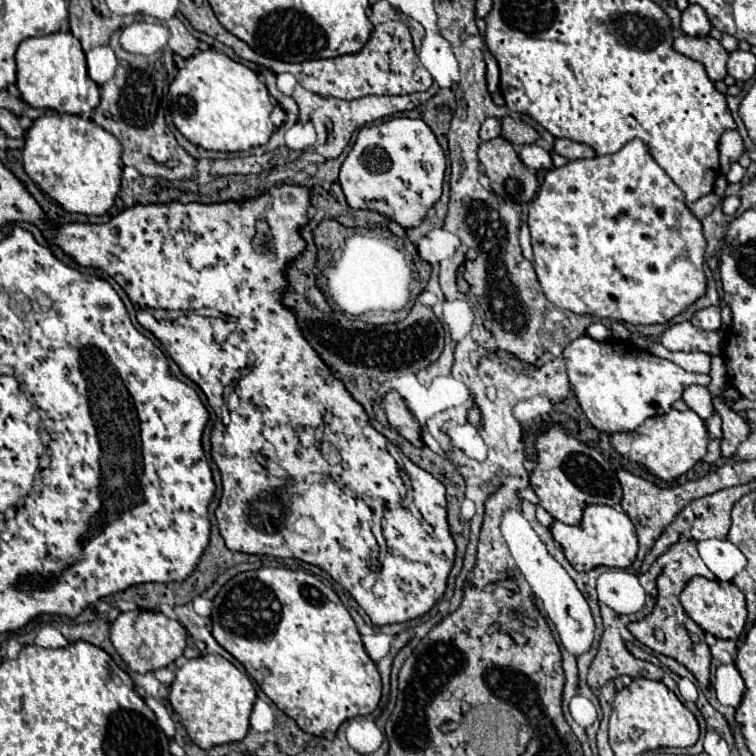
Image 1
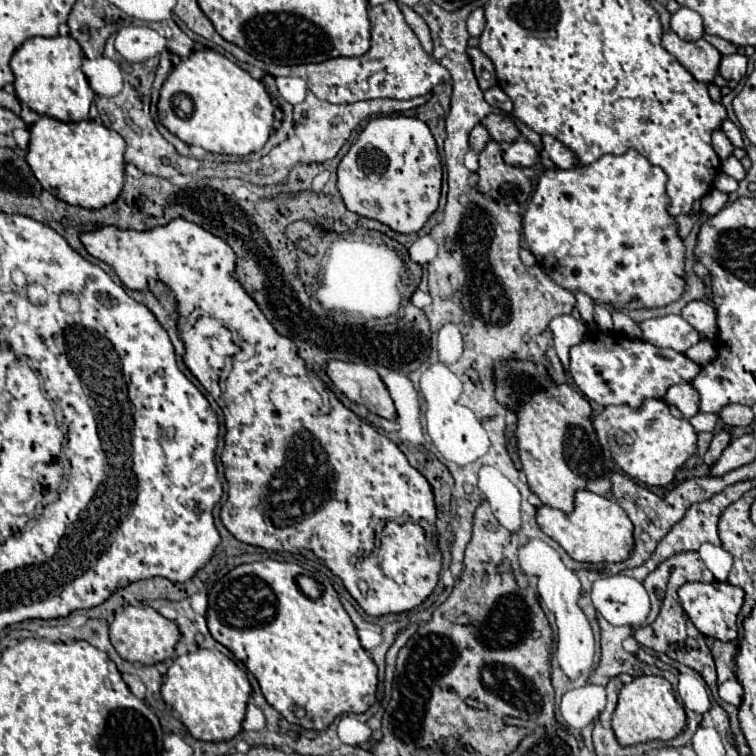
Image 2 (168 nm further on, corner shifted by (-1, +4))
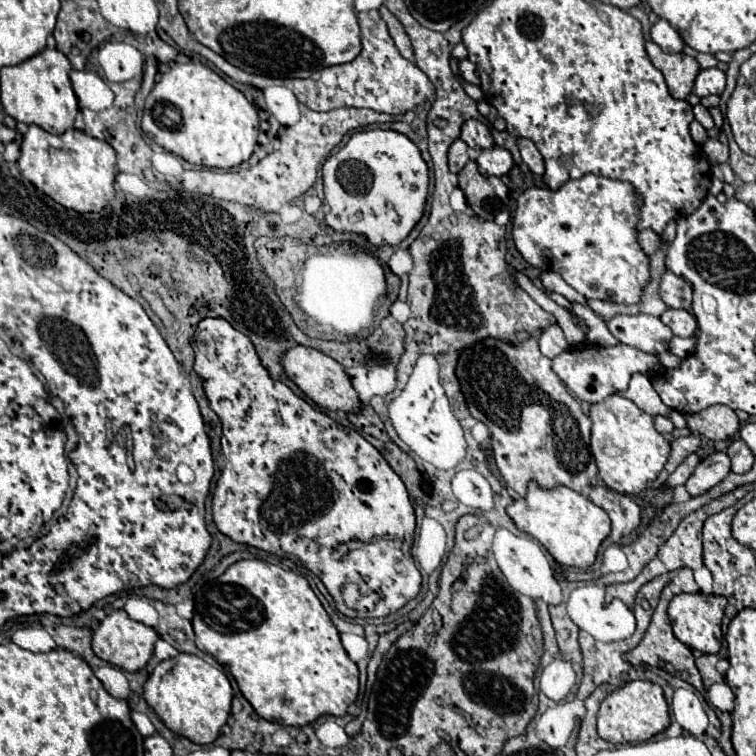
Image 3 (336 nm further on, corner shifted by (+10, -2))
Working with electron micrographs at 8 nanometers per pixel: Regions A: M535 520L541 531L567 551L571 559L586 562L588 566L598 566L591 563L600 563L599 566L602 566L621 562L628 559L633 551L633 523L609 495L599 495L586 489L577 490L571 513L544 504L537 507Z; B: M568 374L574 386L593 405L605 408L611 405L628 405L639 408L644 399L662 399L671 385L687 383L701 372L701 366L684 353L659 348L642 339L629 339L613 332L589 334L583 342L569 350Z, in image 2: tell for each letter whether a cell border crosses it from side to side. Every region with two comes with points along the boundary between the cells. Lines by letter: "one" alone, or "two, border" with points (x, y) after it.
A: one
B: one

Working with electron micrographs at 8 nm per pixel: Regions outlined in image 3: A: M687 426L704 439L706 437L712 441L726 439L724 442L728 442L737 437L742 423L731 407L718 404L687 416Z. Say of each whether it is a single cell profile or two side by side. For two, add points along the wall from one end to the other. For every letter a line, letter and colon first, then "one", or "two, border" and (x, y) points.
A: one

